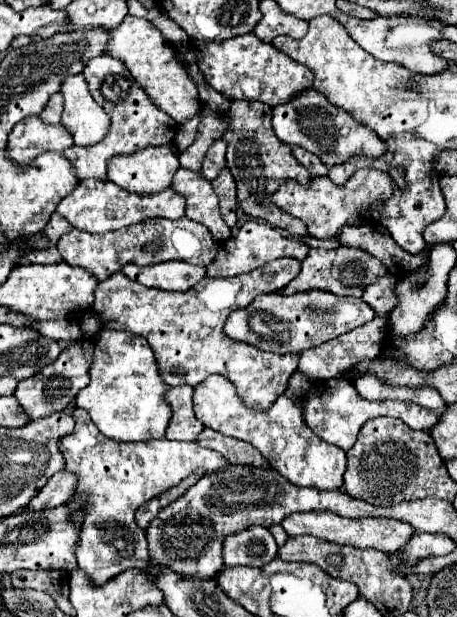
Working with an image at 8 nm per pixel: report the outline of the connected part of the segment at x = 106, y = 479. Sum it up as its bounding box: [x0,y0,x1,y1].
[59,407,235,585]

